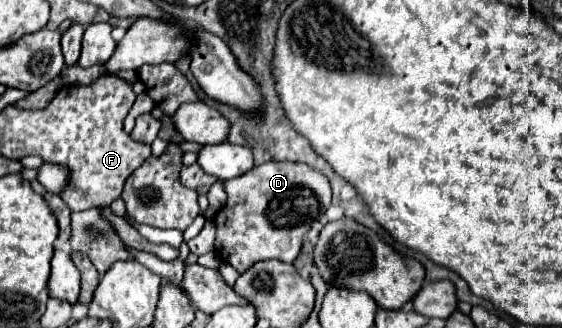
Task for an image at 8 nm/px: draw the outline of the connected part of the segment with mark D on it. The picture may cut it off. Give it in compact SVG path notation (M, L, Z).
M266 162L254 166L246 176L226 180L224 190L228 200L214 218L214 250L240 274L260 260L278 258L282 262L294 262L300 254L304 234L328 210L332 200L326 176L298 162Z

